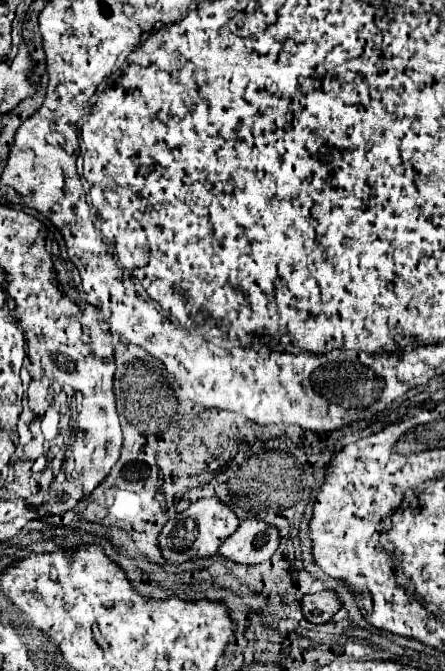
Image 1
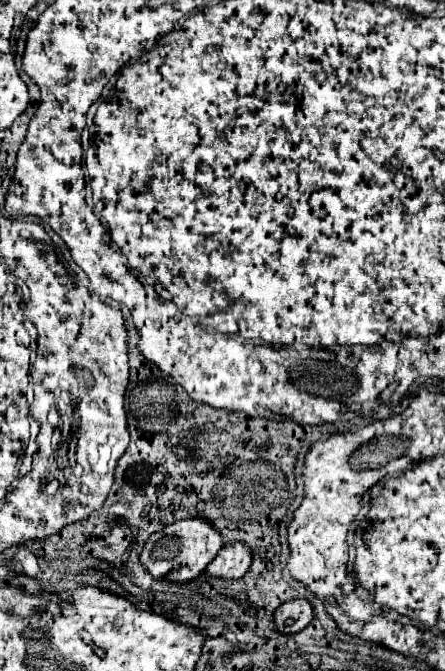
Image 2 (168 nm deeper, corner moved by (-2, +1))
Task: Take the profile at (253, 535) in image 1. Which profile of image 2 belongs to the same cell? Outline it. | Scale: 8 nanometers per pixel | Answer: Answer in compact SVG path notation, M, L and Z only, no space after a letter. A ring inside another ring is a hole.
M232 544L218 552L214 562L206 566L202 576L220 578L220 580L236 580L248 572L250 564L252 564L252 550L246 544Z

